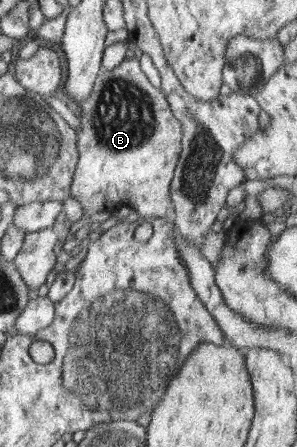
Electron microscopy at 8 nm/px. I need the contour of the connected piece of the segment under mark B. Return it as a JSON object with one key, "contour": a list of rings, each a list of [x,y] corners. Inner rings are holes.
{"contour":[[[135,57],[124,59],[115,69],[100,69],[90,90],[89,97],[79,104],[80,130],[76,132],[78,162],[72,177],[70,195],[81,203],[87,217],[121,205],[133,205],[143,219],[167,217],[171,205],[170,185],[182,150],[182,127],[162,90],[149,82],[139,67],[139,59]]]}

